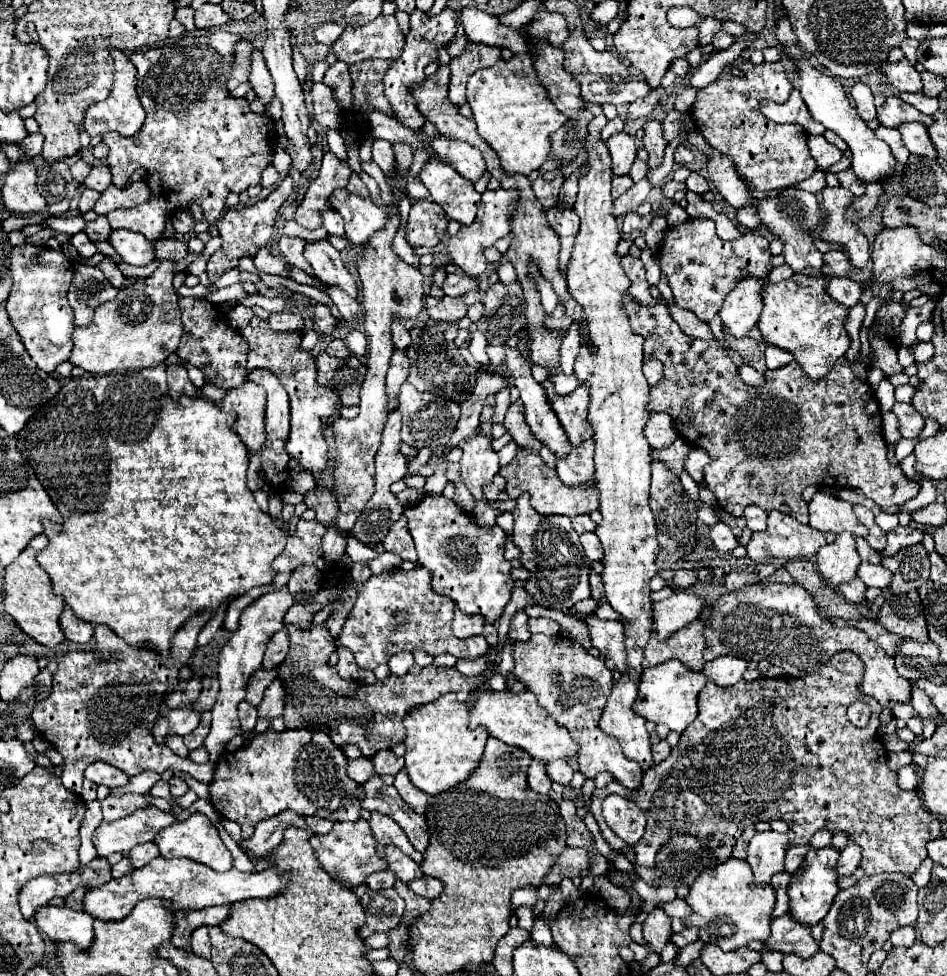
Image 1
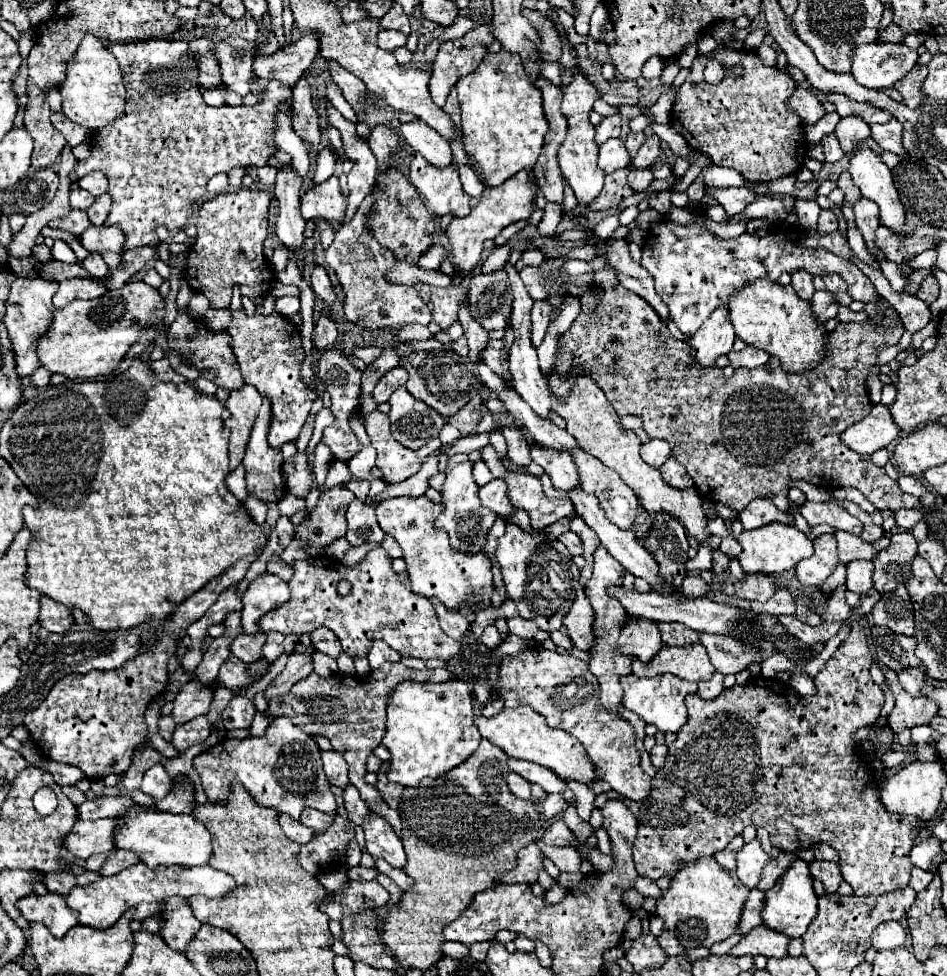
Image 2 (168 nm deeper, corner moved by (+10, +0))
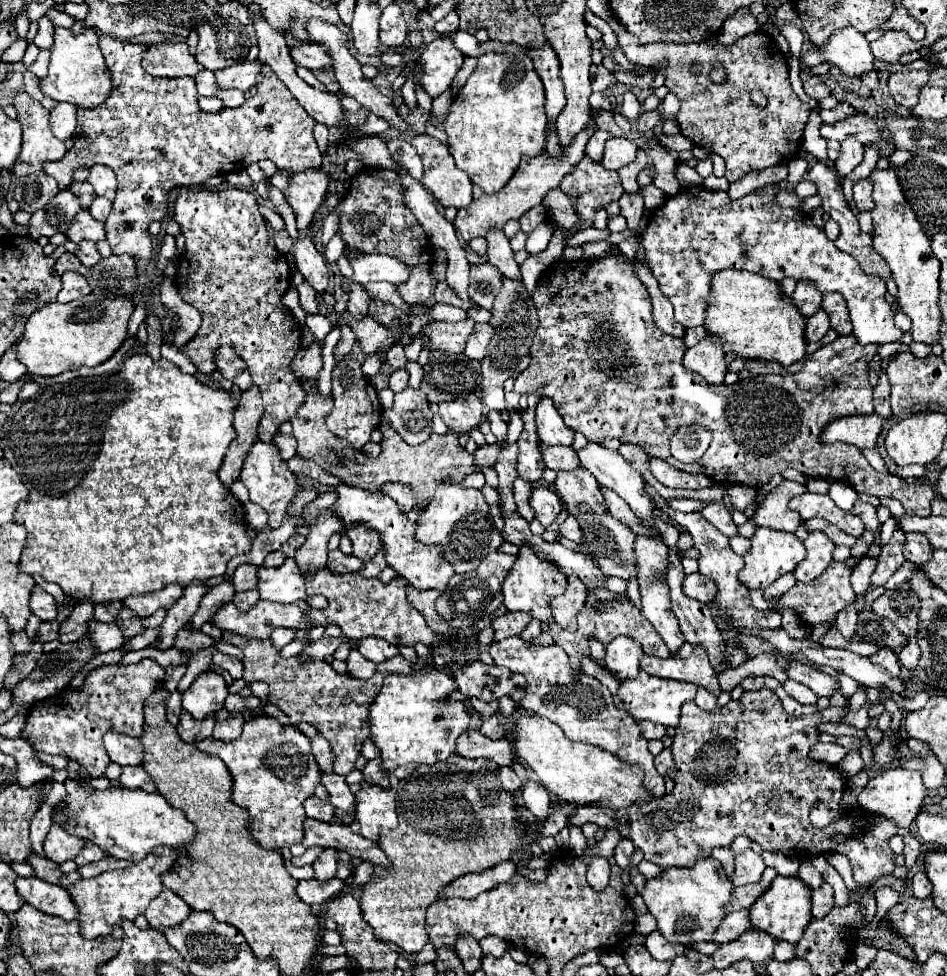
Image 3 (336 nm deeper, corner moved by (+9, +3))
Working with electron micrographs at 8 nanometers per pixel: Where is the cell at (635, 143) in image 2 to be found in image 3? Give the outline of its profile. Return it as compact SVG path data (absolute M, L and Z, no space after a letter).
M657 110L643 112L637 120L637 128L639 128L639 132L647 132L647 130L653 130L659 122L661 122L661 114Z

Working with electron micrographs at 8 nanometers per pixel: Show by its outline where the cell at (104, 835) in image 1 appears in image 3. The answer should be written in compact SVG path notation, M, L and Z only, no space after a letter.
M55 824L51 826L51 830L49 830L49 834L45 836L45 842L43 842L45 856L55 864L63 864L67 860L73 860L83 846L85 846L85 842L63 832L61 828L55 828Z

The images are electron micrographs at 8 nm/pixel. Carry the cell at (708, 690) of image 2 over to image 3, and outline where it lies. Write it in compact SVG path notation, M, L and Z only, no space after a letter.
M699 688L697 690L697 696L695 696L695 704L701 708L701 710L713 710L717 706L717 698L711 696L705 688Z

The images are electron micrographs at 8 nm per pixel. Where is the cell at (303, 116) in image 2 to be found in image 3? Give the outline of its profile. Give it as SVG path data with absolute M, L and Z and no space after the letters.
M317 124L317 126L315 126L315 130L313 130L313 136L315 136L315 140L317 140L319 150L325 154L325 152L329 150L329 140L327 140L329 130L327 130L323 124Z

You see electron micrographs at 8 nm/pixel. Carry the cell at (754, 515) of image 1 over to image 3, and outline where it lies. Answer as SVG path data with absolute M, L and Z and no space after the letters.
M783 480L777 488L769 492L767 500L757 506L753 520L759 526L767 526L773 530L783 530L783 532L795 532L801 524L801 516L799 512L789 508L789 500L805 492L807 492L807 486Z

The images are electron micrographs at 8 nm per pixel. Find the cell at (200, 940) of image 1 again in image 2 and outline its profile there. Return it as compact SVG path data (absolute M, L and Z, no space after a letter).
M170 899L164 911L166 927L162 927L162 937L170 949L184 953L190 939L200 931L200 921L192 915L192 909L186 899Z

